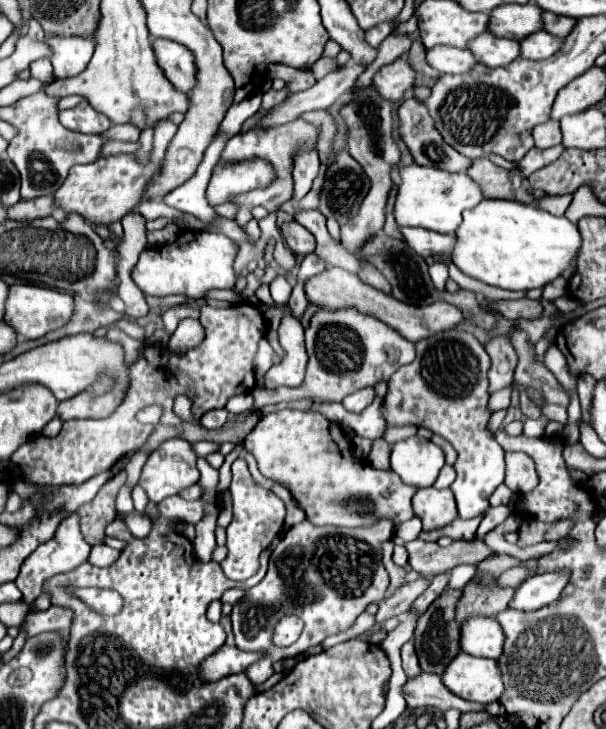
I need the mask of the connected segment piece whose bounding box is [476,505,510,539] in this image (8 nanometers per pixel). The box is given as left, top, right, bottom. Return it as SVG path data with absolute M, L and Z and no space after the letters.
M500 505L500 507L488 507L488 511L486 511L484 517L482 517L482 523L480 523L480 527L478 527L476 537L482 539L490 529L494 529L496 525L500 525L508 515L510 515L510 511L508 511L506 505Z

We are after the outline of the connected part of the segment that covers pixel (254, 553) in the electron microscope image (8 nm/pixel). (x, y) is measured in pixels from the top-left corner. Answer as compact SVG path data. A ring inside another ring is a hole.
M240 457L232 463L232 483L230 483L230 495L234 499L234 517L226 529L226 547L228 555L222 561L222 571L232 581L246 581L260 569L260 553L272 543L272 539L280 533L284 525L286 507L280 497L276 497L272 491L262 489L254 483L246 461Z

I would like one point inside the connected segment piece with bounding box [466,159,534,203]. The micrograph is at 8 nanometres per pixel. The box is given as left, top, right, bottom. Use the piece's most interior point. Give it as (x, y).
(496, 183)

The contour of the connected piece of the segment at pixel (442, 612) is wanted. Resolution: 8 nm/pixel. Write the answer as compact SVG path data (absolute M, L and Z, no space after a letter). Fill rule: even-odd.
M446 589L418 619L414 641L416 641L416 653L420 659L422 671L432 671L440 675L446 669L446 665L460 653L460 625L454 619L454 603L458 601L458 597L460 597L460 591Z

